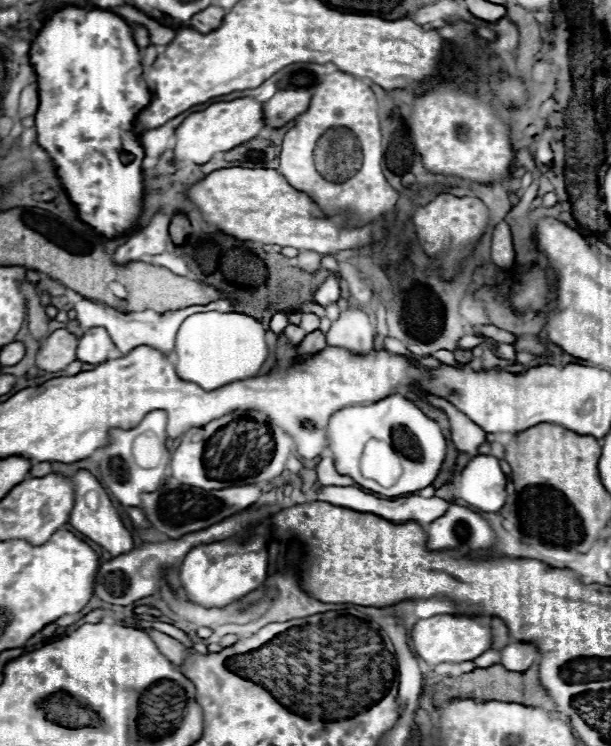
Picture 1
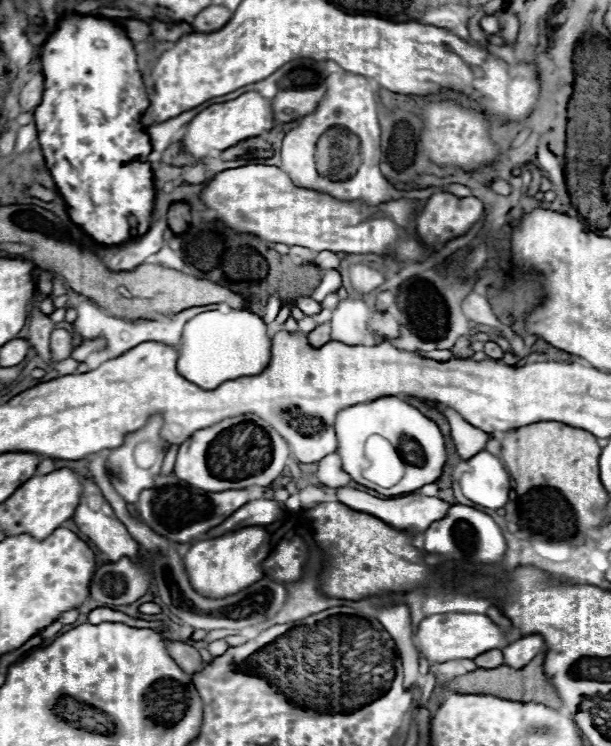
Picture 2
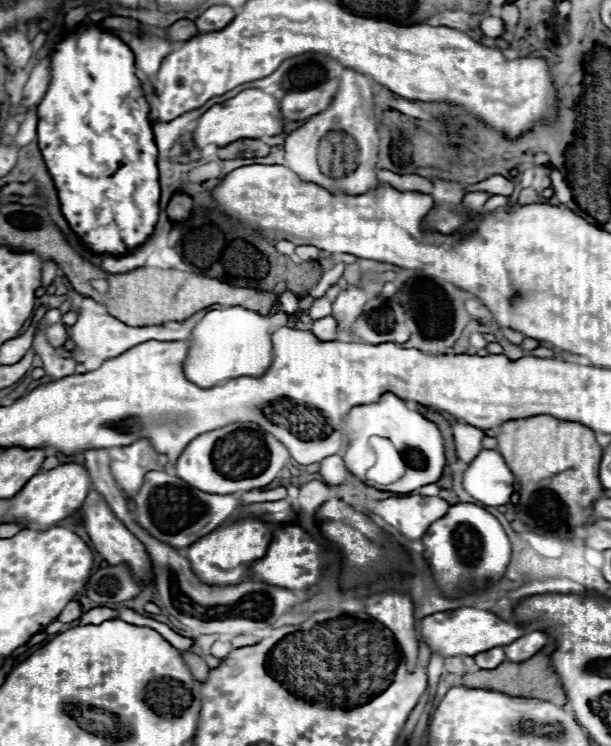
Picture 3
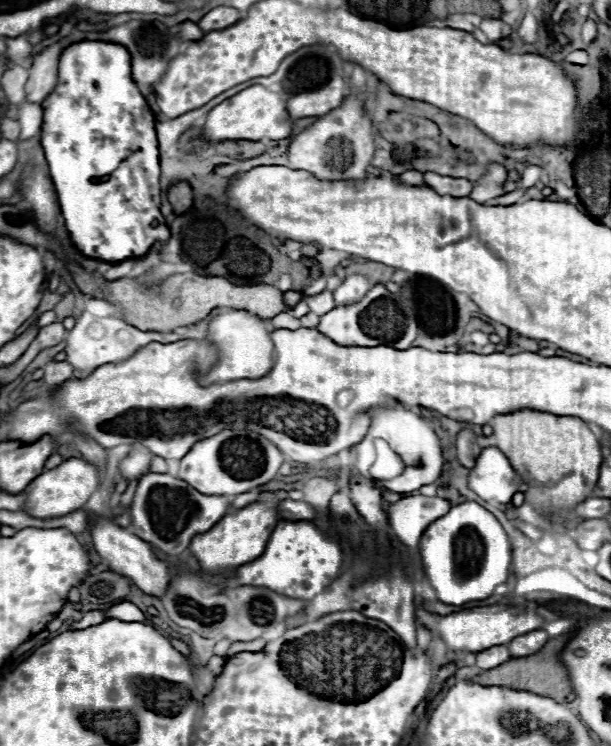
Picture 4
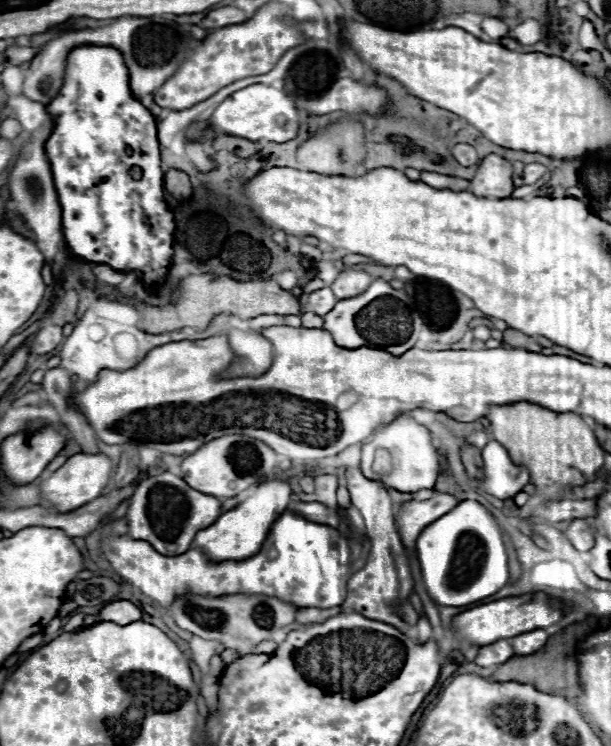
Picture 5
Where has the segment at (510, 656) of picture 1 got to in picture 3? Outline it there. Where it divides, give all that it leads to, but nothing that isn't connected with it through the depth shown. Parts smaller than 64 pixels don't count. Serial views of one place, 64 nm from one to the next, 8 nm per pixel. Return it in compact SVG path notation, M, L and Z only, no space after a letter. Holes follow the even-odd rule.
M530 632L518 640L514 640L512 644L508 644L506 650L506 660L508 662L522 662L528 660L530 656L534 656L544 644L548 642L548 634L546 632Z

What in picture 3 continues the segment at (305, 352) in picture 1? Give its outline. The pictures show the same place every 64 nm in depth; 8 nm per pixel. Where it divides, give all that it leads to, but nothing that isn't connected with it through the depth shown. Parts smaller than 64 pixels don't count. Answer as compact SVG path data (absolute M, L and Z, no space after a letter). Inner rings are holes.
M330 314L330 316L322 318L322 320L316 320L314 326L312 326L312 332L314 332L320 340L324 340L324 342L328 342L328 340L338 340L340 326L338 326L336 316Z

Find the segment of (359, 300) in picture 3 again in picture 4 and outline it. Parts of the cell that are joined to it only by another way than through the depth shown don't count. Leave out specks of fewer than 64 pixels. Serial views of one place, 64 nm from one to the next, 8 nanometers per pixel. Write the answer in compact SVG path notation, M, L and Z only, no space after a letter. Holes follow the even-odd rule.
M350 274L334 290L334 300L336 304L352 304L354 300L360 300L368 290L370 290L370 282L366 276Z

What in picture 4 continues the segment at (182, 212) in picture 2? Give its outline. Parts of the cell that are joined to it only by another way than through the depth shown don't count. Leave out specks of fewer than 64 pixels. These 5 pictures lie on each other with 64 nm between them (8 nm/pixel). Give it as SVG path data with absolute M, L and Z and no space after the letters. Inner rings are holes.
M186 180L170 184L168 200L172 202L172 208L174 208L176 214L186 212L186 208L190 208L190 204L192 204L192 188L190 188L190 184Z

